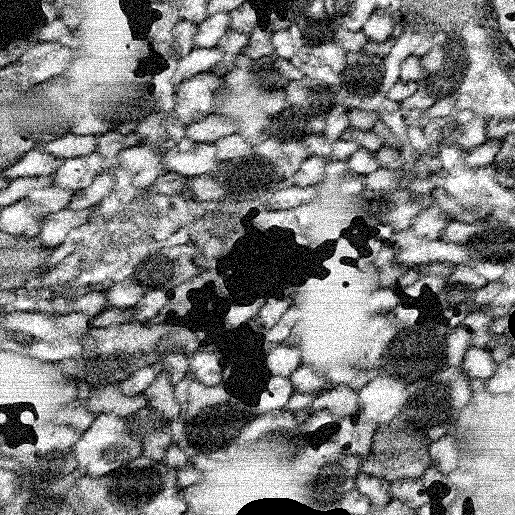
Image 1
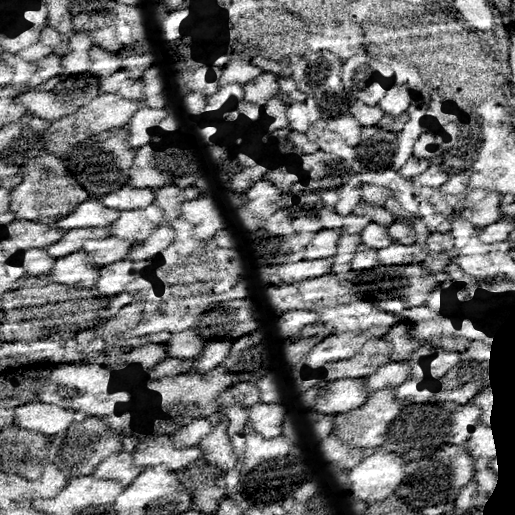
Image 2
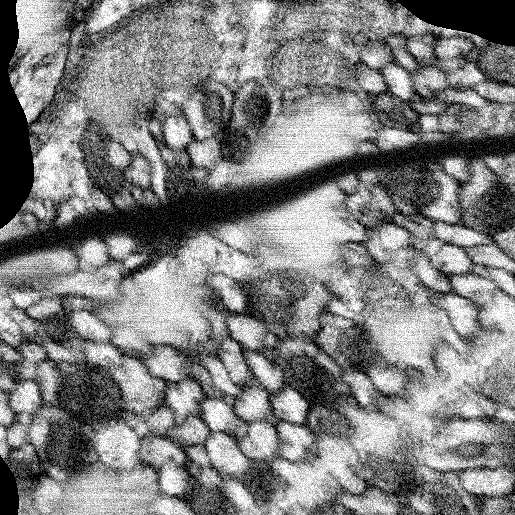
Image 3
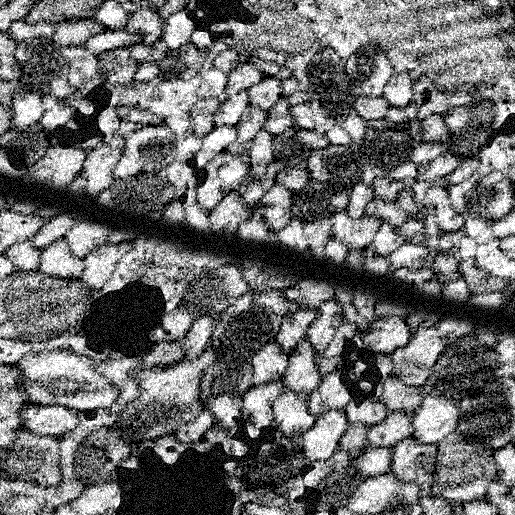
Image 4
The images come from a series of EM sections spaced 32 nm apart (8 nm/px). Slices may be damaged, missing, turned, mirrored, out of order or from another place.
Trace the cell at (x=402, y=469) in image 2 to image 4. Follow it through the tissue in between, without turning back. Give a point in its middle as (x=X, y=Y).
(x=437, y=419)

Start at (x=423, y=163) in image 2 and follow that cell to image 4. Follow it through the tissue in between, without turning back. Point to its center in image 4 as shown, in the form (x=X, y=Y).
(x=424, y=153)

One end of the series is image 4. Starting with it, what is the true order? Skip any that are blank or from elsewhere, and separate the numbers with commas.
4, 3, 1, 2

